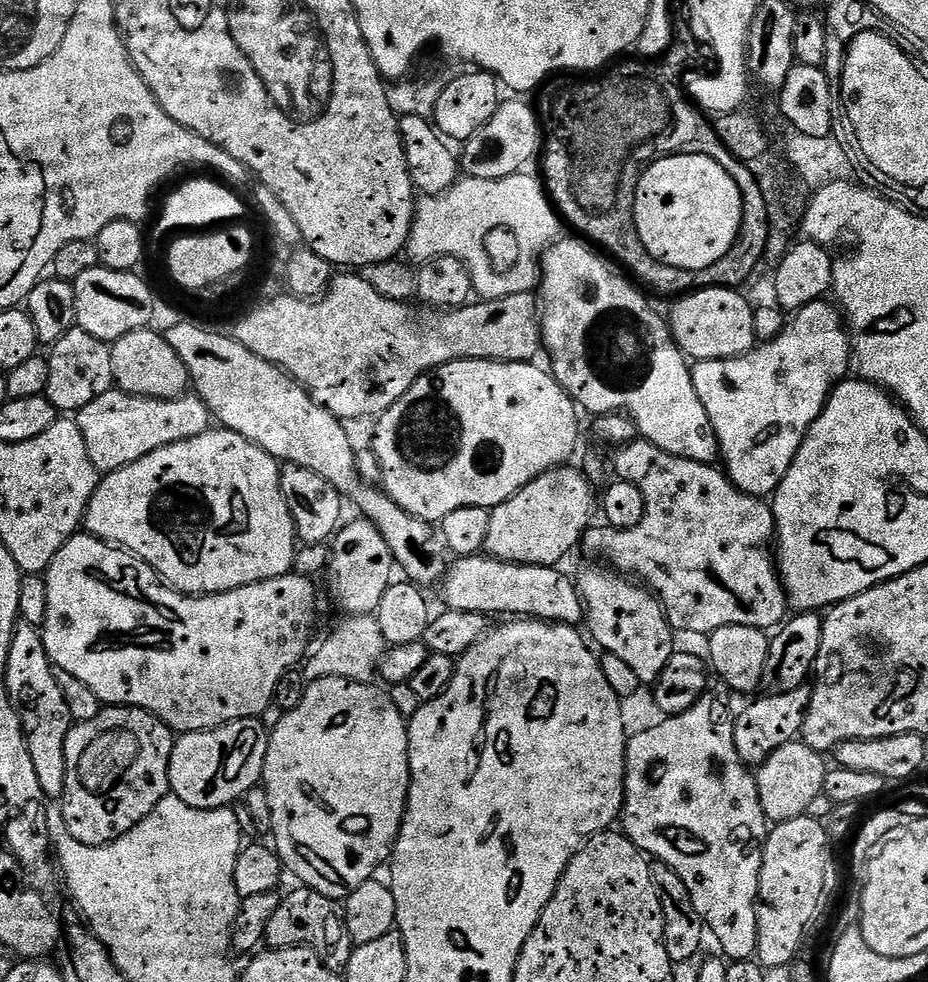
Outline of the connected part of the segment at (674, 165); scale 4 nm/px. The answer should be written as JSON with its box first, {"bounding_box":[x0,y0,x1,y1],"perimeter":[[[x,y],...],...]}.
{"bounding_box":[634,154,744,272],"perimeter":[[[677,154],[652,161],[640,175],[634,215],[638,238],[650,255],[658,258],[658,262],[666,262],[666,266],[697,272],[714,266],[714,262],[718,262],[734,246],[742,226],[744,203],[738,182],[734,182],[734,178],[730,178],[730,174],[726,174],[714,158]]]}

